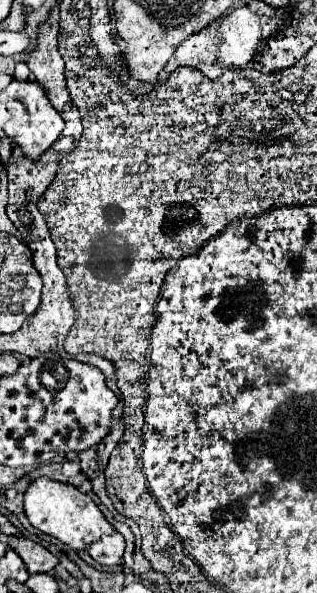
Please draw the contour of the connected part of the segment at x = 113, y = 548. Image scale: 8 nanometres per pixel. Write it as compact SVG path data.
M121 533L113 535L103 535L99 541L91 543L87 549L89 555L103 567L117 569L123 563L123 551L125 551L125 541Z

